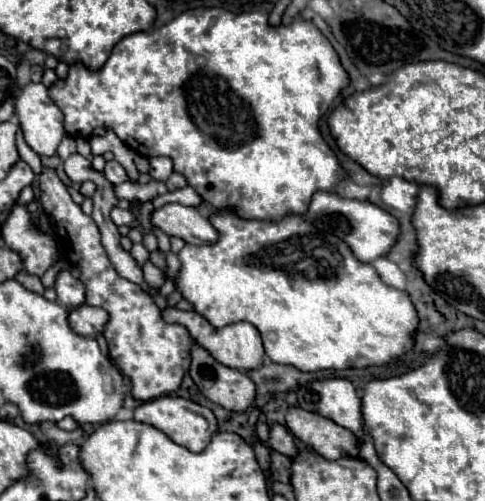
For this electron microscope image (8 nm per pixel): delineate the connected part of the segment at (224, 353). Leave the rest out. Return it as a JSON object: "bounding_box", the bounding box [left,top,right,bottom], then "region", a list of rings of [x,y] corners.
{"bounding_box":[162,308,264,370],"region":[[[168,308],[162,310],[162,318],[168,324],[182,324],[188,328],[190,336],[194,338],[194,342],[202,348],[206,348],[220,364],[228,366],[228,368],[236,368],[236,370],[254,370],[260,368],[264,364],[264,346],[262,346],[262,338],[260,332],[250,324],[250,322],[234,322],[228,324],[224,328],[214,328],[206,318],[202,318],[200,314],[192,312],[192,310],[178,310],[178,308]]]}

